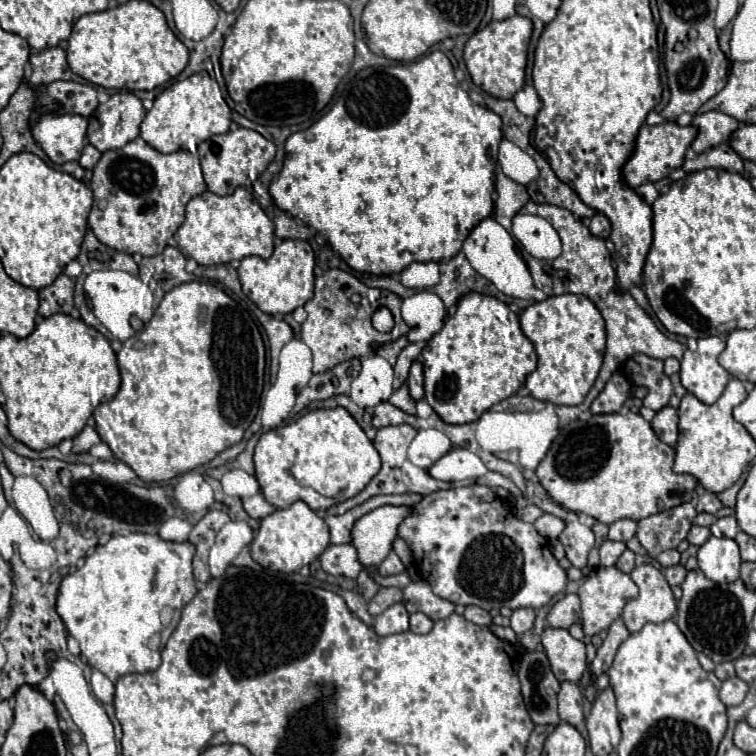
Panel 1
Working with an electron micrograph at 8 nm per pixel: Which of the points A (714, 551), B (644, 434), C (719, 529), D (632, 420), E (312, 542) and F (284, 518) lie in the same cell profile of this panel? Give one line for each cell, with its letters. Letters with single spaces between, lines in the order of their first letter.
A
B D
C
E F

